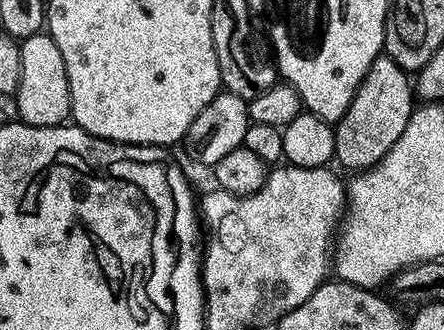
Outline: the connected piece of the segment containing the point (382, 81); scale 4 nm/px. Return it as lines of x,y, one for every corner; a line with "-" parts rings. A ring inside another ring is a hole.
386,56
375,58
373,64
369,64
369,72
365,72
345,116
334,123
336,163
339,162
343,167
351,170
350,172
361,172
375,166
387,155
389,148
393,148
393,144
404,132
413,111
411,98
413,99
413,82
408,71
401,69
392,58

